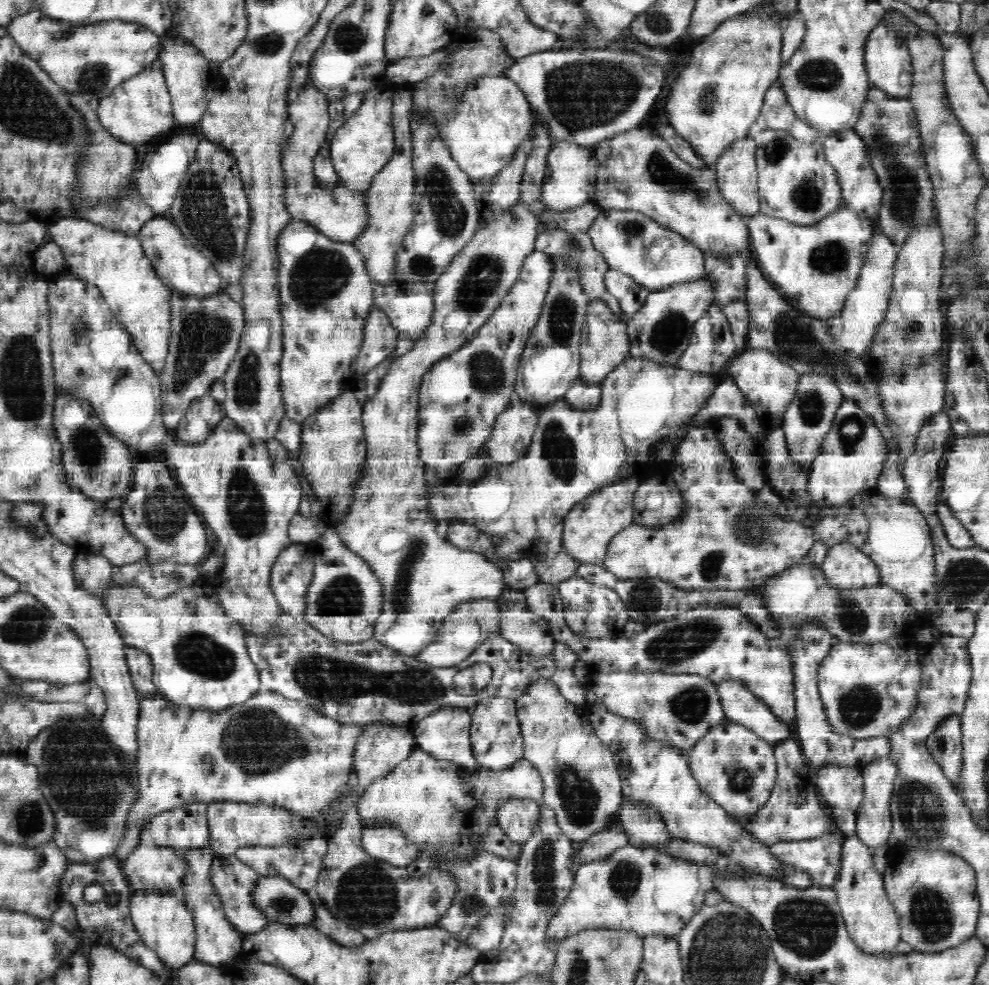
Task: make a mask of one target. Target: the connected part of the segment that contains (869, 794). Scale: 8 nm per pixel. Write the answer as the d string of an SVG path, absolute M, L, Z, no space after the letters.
M882 757L874 761L865 769L861 770L864 788L862 806L856 810L856 834L854 834L869 850L881 847L887 844L889 834L892 830L890 799L894 791L895 778L899 774L898 765L889 757Z

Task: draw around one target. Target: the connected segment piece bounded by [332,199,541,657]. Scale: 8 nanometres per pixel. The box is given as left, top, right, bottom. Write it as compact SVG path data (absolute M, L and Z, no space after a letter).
M520 199L514 206L509 209L504 209L499 215L496 215L489 221L481 221L479 223L478 230L472 236L471 241L459 252L458 255L452 259L451 264L446 268L446 272L436 280L434 283L434 312L432 312L432 324L428 326L424 336L415 342L414 347L404 356L397 358L397 360L389 366L388 375L381 381L380 389L377 390L377 394L363 406L363 428L365 431L365 444L368 444L368 474L362 476L359 480L360 484L356 486L355 490L355 501L352 504L350 510L344 515L339 523L332 525L336 532L339 533L343 543L351 549L352 552L358 556L362 556L368 564L372 564L372 568L376 568L376 576L380 576L380 584L383 585L383 610L381 615L375 622L375 634L374 640L381 642L384 646L396 650L402 654L408 656L416 656L420 651L430 644L440 627L442 626L443 620L454 610L454 607L458 607L460 603L466 602L467 600L473 599L498 599L502 591L505 589L504 575L500 571L500 567L496 563L486 559L484 555L467 551L452 543L448 543L445 538L438 536L438 530L436 530L436 521L432 520L432 515L428 516L428 512L424 512L424 500L428 500L428 492L424 492L424 468L425 464L422 464L422 460L419 457L419 450L417 445L417 430L419 426L419 398L420 398L420 384L427 372L432 370L432 366L443 360L450 353L458 351L464 346L469 340L474 338L479 328L492 316L492 313L500 306L502 299L508 294L509 290L514 286L514 283L518 280L520 269L522 268L524 259L528 254L534 252L535 242L537 236L541 231L540 222L536 219L536 215L530 212L528 205Z

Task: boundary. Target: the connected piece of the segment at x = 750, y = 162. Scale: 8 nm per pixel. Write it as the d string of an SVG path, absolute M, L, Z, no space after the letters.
M754 132L734 144L730 144L720 159L714 164L714 170L717 174L717 183L726 202L738 212L746 216L754 216L760 213L760 197L758 190L758 175L755 154L757 146L754 139Z

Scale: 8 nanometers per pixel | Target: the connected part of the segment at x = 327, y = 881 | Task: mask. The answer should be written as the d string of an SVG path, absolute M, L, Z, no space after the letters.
M356 804L338 818L338 826L328 838L323 868L313 894L340 920L372 939L386 932L434 926L450 909L458 890L450 872L432 868L422 877L410 877L405 867L370 857L361 844L365 827Z

